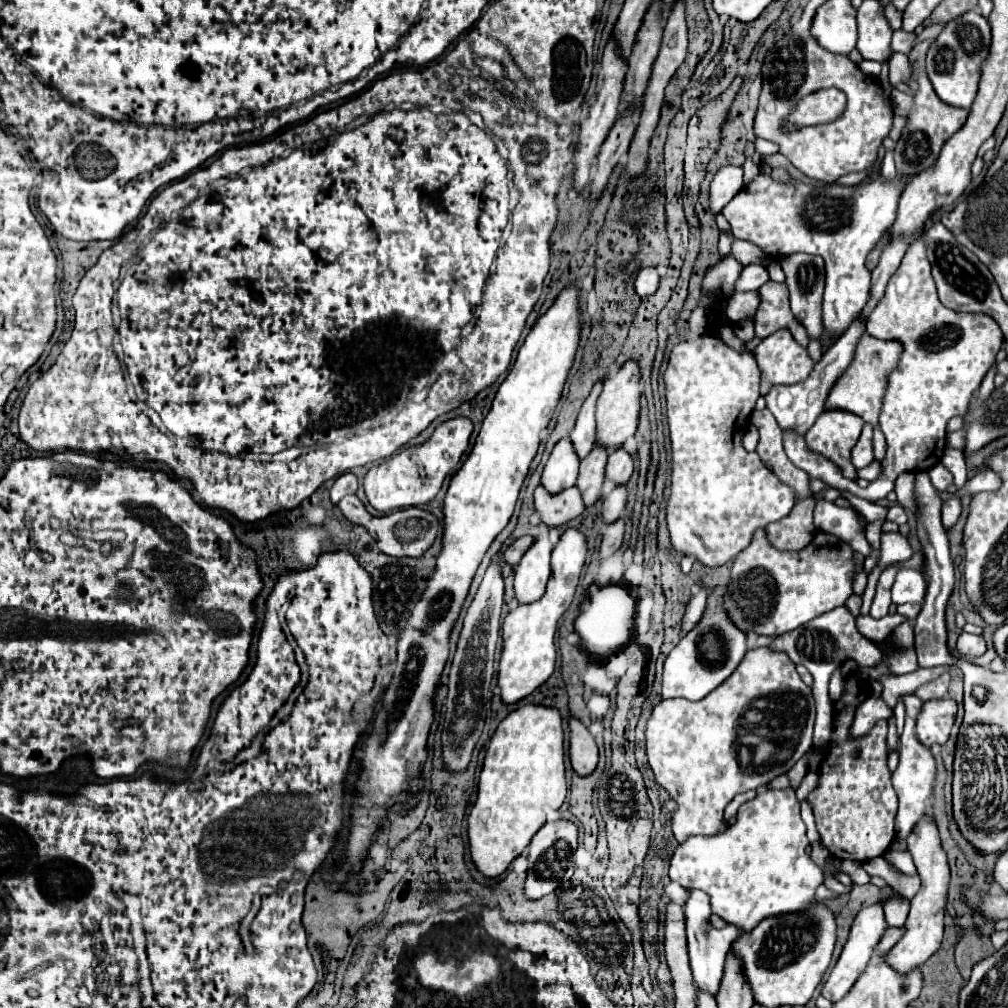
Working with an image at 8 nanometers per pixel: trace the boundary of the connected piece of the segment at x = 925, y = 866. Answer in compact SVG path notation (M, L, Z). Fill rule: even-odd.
M932 814L922 816L922 820L914 826L912 834L906 838L906 846L908 846L908 852L912 854L912 858L914 858L918 876L922 880L922 888L910 900L910 914L908 914L908 920L906 920L906 932L904 932L902 940L898 940L898 944L890 950L890 956L884 956L886 962L890 966L894 966L894 970L898 970L898 972L914 970L918 964L926 962L926 958L930 958L938 950L938 946L942 942L944 900L946 900L948 880L950 880L950 868L948 868L946 852L942 850L938 826L936 826Z

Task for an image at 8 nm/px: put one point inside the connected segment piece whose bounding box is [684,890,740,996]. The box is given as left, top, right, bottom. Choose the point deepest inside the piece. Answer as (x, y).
(707, 947)

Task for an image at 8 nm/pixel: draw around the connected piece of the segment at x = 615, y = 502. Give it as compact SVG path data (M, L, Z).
M616 486L602 502L602 520L604 524L616 522L626 508L626 486Z

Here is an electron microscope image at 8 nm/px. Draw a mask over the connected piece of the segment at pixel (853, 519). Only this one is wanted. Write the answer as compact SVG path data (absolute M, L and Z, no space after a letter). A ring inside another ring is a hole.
M824 498L818 500L814 510L814 524L818 530L826 530L830 534L836 534L838 538L846 540L858 554L868 558L872 554L872 546L864 538L862 532L862 520L850 510L850 508L838 508L832 502L826 502Z

